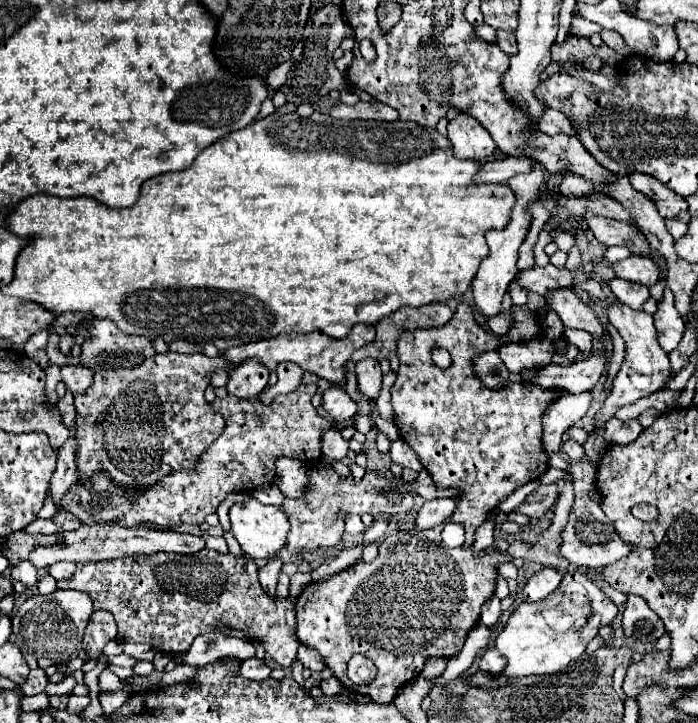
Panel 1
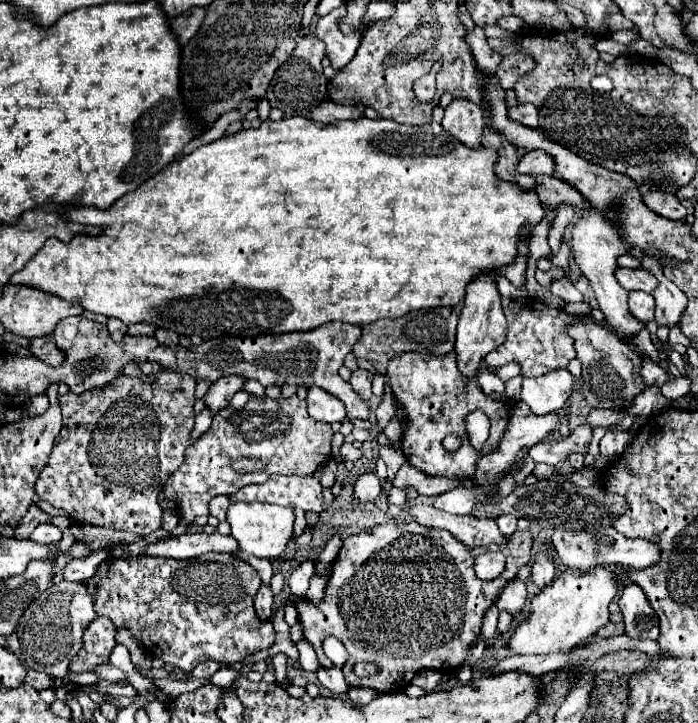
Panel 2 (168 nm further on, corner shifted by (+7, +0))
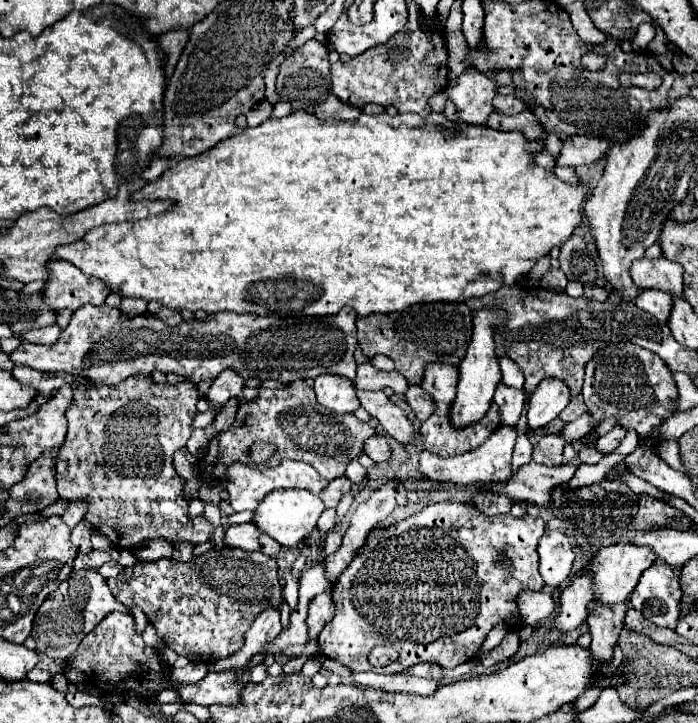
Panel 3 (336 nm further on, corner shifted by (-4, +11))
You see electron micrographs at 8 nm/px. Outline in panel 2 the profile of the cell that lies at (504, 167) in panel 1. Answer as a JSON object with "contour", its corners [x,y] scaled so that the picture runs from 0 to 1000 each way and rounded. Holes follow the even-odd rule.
{"contour":[[[755,209],[741,228],[744,239],[755,239],[755,242],[792,242],[795,239],[795,223],[789,214],[784,214],[781,209]]]}

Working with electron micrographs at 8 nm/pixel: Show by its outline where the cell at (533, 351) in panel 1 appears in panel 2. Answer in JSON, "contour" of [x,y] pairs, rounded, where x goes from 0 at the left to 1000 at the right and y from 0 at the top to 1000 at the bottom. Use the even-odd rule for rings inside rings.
{"contour":[[[729,502],[729,505],[723,505],[723,508],[715,508],[715,510],[709,510],[706,516],[709,516],[721,530],[726,530],[729,524],[735,524],[735,521],[744,519],[744,513],[741,513],[741,502]]]}

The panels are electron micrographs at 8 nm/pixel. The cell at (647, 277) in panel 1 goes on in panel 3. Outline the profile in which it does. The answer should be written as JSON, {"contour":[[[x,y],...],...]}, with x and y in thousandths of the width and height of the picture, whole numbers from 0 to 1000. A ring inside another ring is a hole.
{"contour":[[[917,357],[905,365],[903,382],[914,398],[943,398],[966,409],[977,409],[977,368],[954,357]]]}

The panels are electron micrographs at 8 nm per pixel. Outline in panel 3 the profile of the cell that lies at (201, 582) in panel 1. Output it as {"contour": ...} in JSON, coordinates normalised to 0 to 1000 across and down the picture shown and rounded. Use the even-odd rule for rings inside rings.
{"contour":[[[341,758],[298,761],[289,769],[278,769],[272,777],[258,777],[249,772],[226,772],[215,777],[195,775],[192,783],[178,786],[172,797],[155,799],[152,805],[172,835],[198,838],[209,849],[212,860],[223,866],[226,882],[235,885],[241,896],[269,907],[269,913],[295,918],[321,913],[332,907],[332,902],[341,902],[350,893],[350,880],[364,855],[387,835],[401,838],[404,830],[395,775],[390,769],[378,769],[375,763],[350,763]]]}

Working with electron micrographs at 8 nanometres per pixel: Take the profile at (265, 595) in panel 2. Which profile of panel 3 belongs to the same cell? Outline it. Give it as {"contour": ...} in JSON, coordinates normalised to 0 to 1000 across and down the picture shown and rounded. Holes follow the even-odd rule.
{"contour":[[[381,841],[370,855],[367,860],[358,866],[358,871],[352,874],[352,888],[350,893],[327,907],[324,913],[312,913],[307,918],[298,921],[298,927],[304,929],[318,929],[318,927],[327,927],[327,924],[335,924],[335,927],[347,927],[358,910],[370,902],[375,902],[375,896],[381,891],[387,891],[404,871],[404,863],[401,863],[401,844],[398,841]]]}

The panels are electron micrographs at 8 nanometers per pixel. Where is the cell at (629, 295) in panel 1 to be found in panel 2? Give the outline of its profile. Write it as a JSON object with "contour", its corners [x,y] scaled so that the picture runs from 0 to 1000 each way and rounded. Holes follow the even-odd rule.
{"contour":[[[904,402],[901,405],[901,430],[907,433],[910,441],[930,447],[936,441],[936,430],[938,430],[936,408],[924,408],[921,402]]]}

